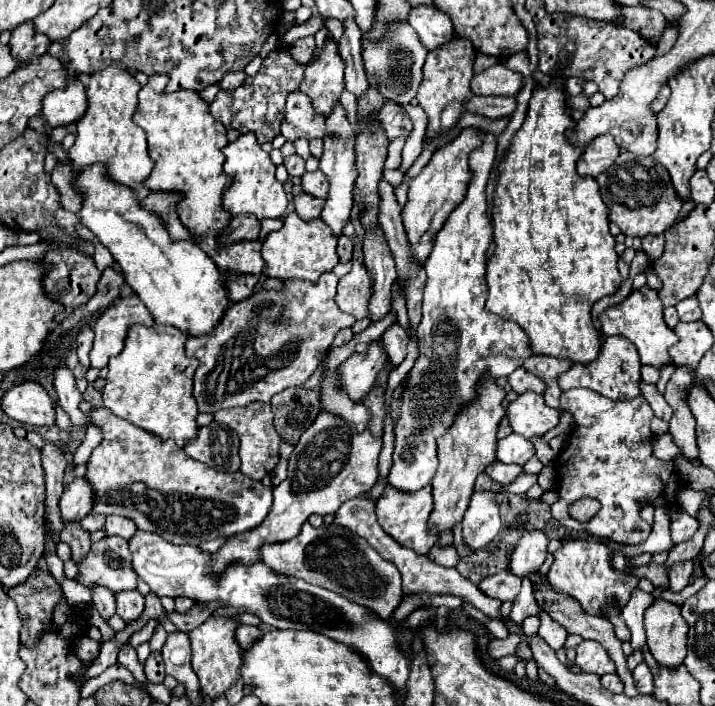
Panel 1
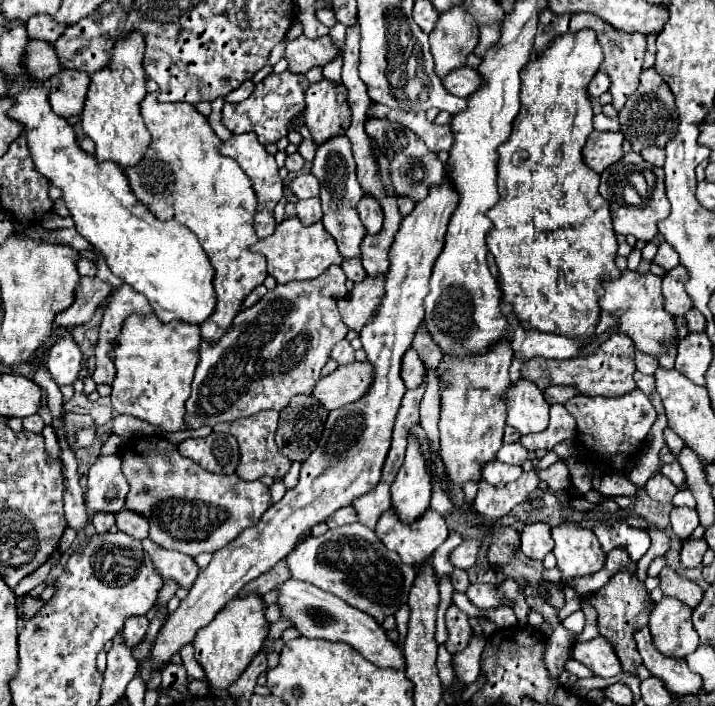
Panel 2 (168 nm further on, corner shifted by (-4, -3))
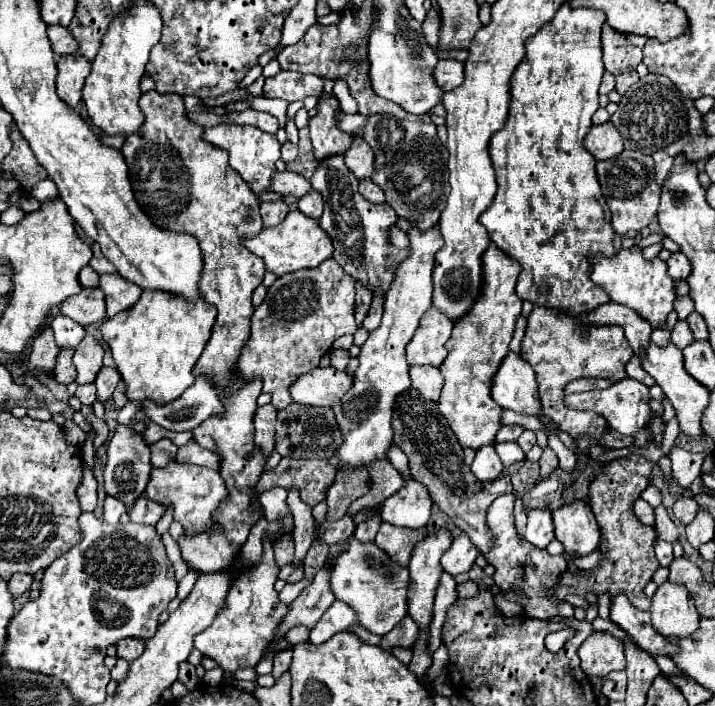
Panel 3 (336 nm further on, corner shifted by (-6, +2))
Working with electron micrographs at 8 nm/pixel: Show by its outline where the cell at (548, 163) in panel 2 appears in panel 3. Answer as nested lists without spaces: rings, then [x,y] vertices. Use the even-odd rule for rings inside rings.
[[[564,2],[556,16],[526,42],[526,56],[512,74],[508,122],[490,140],[490,158],[496,170],[498,192],[492,206],[480,216],[490,240],[522,266],[516,284],[518,298],[530,300],[536,306],[552,306],[568,316],[592,312],[608,302],[606,292],[590,280],[590,272],[596,254],[604,254],[606,258],[616,254],[612,248],[614,228],[596,176],[596,160],[584,148],[584,136],[598,110],[598,86],[604,74],[600,44],[604,20],[606,16],[601,10],[570,8]]]

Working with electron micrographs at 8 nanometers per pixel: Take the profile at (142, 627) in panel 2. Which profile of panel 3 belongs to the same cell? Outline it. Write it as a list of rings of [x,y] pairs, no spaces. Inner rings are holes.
[[[134,638],[120,640],[116,644],[116,650],[118,650],[118,654],[116,654],[118,658],[126,658],[128,662],[132,662],[144,652],[144,640],[134,640]]]

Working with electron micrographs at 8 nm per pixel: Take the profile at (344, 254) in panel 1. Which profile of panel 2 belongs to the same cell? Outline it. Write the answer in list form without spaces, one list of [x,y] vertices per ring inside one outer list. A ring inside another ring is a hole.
[[[344,261],[344,263],[342,263],[342,269],[344,269],[346,277],[348,277],[350,281],[354,281],[354,283],[364,281],[364,277],[366,277],[364,267],[360,265],[360,261]]]

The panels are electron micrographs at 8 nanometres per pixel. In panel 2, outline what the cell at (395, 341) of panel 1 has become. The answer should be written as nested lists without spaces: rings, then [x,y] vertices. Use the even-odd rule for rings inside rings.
[[[410,349],[406,355],[404,355],[404,363],[402,363],[402,379],[406,383],[408,389],[418,389],[422,383],[424,383],[424,363],[422,359],[418,357],[418,353],[414,349]]]

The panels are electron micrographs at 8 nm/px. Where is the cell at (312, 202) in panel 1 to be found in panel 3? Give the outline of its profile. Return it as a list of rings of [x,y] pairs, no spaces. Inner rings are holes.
[[[310,190],[306,196],[298,200],[298,210],[310,218],[322,216],[322,196],[316,190]]]

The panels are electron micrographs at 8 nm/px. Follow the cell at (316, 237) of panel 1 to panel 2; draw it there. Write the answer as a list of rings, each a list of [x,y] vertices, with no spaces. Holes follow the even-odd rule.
[[[298,217],[284,219],[276,227],[274,235],[260,239],[250,249],[254,253],[260,253],[266,257],[268,273],[276,279],[276,283],[288,283],[294,279],[314,279],[316,275],[324,273],[324,269],[328,269],[328,265],[332,265],[332,263],[340,265],[344,261],[340,257],[340,251],[336,249],[336,243],[332,241],[332,235],[324,229],[322,223],[314,223],[314,225],[306,227],[300,223]]]

